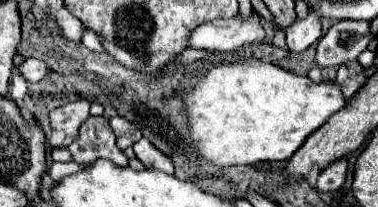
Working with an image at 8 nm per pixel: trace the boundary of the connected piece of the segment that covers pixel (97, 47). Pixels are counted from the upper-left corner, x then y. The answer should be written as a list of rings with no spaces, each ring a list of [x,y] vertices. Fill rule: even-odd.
[[[87,27],[83,29],[83,39],[81,39],[81,43],[83,43],[87,49],[91,49],[91,51],[99,51],[99,53],[105,51],[103,45],[101,45],[101,41],[99,41],[99,37],[97,37],[91,29],[87,29]]]

